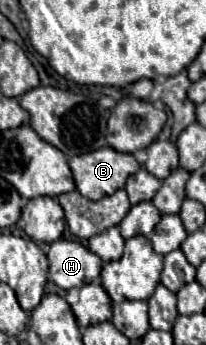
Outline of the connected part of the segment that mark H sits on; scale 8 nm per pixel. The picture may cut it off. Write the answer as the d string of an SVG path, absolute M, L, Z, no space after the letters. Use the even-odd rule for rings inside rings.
M57 239L55 243L51 243L47 259L49 281L65 291L93 283L101 273L101 259L79 241Z

